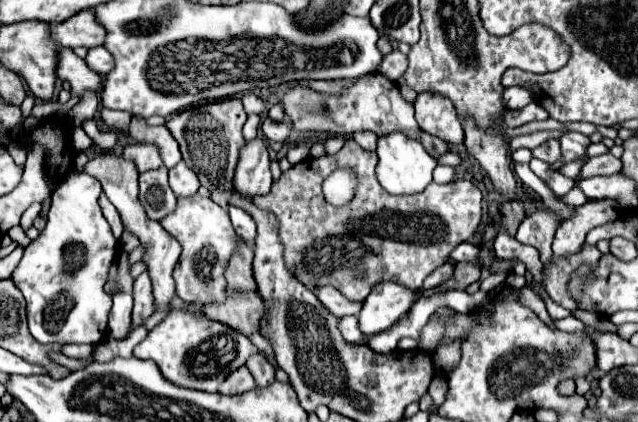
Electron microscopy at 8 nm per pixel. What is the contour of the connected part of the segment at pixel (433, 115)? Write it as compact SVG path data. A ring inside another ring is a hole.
M420 93L414 101L414 109L422 131L452 145L464 143L464 129L452 101L434 93Z

